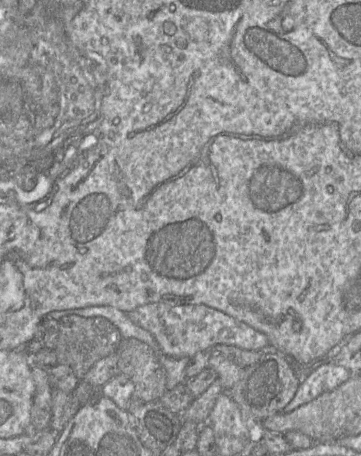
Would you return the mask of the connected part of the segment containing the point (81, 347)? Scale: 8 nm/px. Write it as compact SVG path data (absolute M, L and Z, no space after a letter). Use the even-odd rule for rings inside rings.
M75 314L63 316L59 323L59 336L55 348L59 364L68 365L79 380L100 359L116 353L123 338L117 326L105 317L83 317Z

